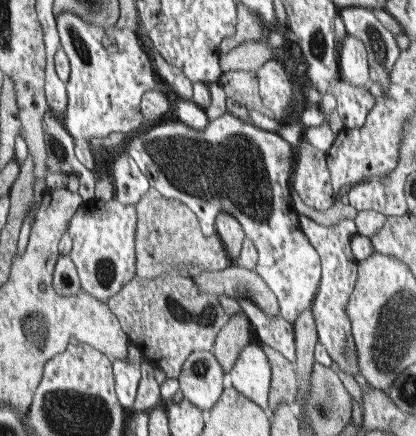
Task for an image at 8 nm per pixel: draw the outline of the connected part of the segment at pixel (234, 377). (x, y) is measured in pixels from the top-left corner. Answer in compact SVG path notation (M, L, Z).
M257 341L243 347L228 374L228 380L240 394L251 399L265 412L270 412L269 389L272 372L268 358Z

